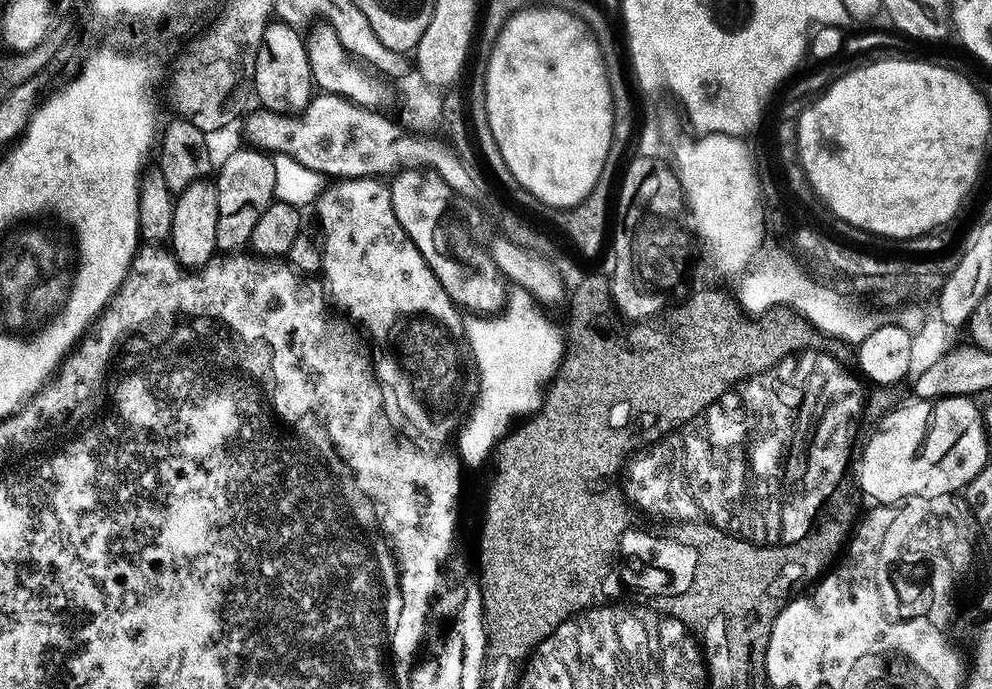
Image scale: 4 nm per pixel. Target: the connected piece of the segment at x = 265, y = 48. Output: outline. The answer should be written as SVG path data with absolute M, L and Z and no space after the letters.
M277 20L271 21L267 25L263 32L263 45L259 48L258 62L255 63L255 78L258 81L258 87L255 89L254 96L257 101L260 99L259 107L261 109L280 112L284 116L303 112L305 106L312 101L314 85L309 66L307 41L299 29Z

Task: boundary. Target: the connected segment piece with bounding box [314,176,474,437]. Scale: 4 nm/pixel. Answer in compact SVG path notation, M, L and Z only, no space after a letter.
M359 176L356 180L337 179L320 193L314 211L324 230L320 272L328 279L327 293L331 301L340 306L341 313L349 312L344 314L353 321L360 320L359 327L372 335L376 343L374 371L381 385L390 393L391 399L392 396L396 399L397 410L418 431L451 437L467 417L474 399L474 368L464 338L464 320L459 316L457 304L430 270L426 258L422 258L418 246L410 242L406 230L402 230L398 218L394 218L389 185L383 179L371 176Z

